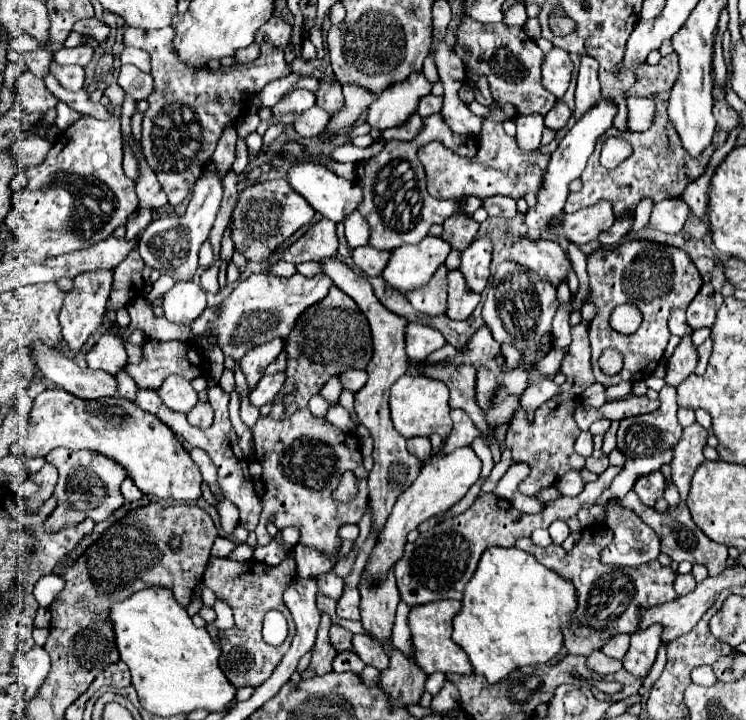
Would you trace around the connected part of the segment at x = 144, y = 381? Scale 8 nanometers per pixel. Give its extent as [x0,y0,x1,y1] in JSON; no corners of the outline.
[125,342,205,388]

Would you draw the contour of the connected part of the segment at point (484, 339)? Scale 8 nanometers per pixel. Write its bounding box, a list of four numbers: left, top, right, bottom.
[457,328,501,364]

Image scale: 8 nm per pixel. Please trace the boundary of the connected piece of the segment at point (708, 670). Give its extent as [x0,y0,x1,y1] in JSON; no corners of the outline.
[691,666,719,686]

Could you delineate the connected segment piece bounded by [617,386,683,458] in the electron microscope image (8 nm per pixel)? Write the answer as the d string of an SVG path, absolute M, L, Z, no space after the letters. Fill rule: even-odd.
M663 386L663 390L659 392L659 402L661 406L655 412L649 414L641 414L641 416L631 416L631 418L623 418L619 432L617 432L617 448L627 456L647 456L647 454L655 454L655 452L665 452L665 450L673 450L677 446L677 442L681 440L683 428L677 420L677 388L673 386Z

